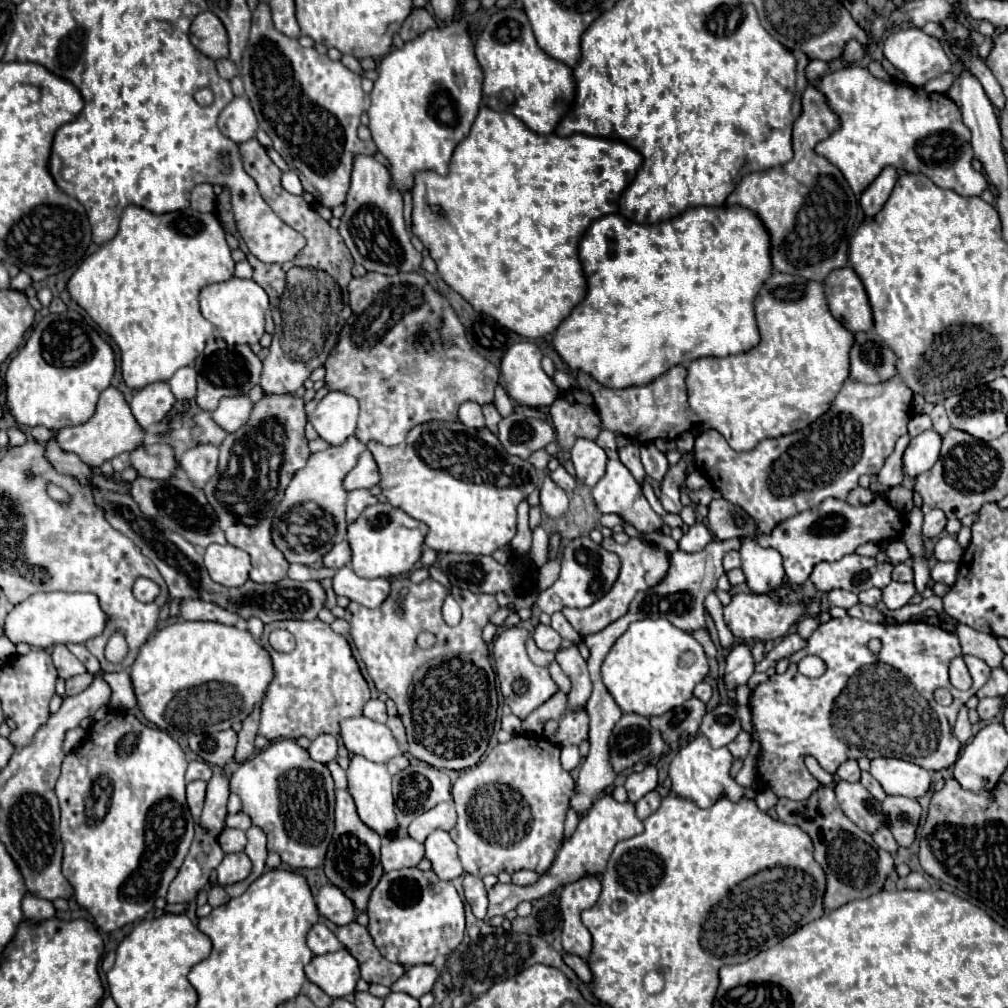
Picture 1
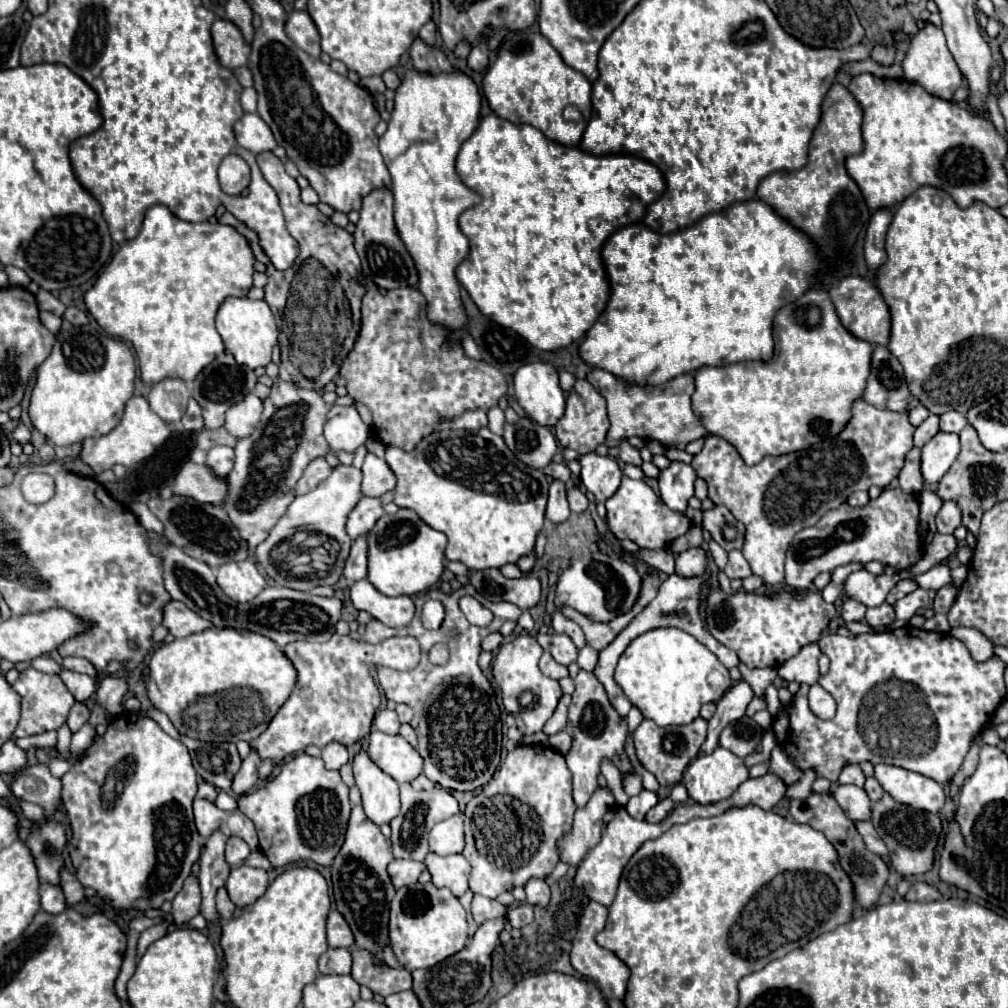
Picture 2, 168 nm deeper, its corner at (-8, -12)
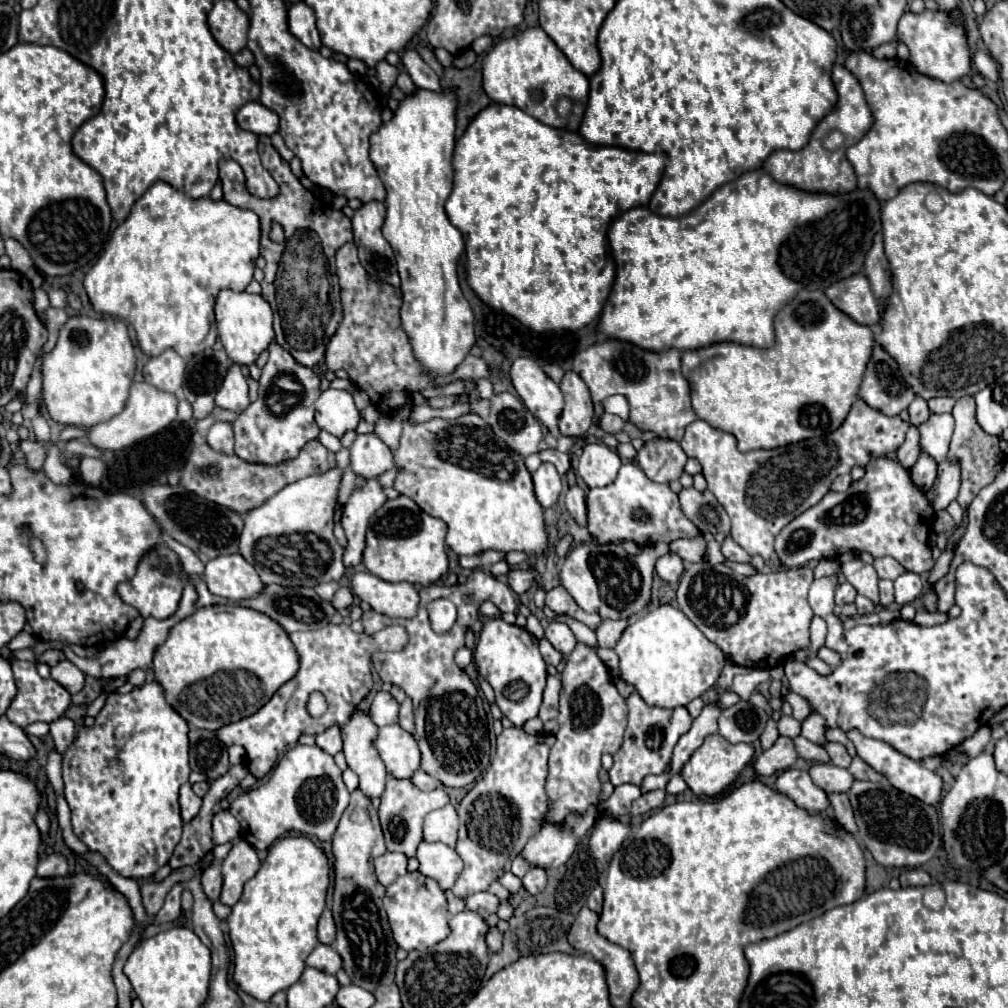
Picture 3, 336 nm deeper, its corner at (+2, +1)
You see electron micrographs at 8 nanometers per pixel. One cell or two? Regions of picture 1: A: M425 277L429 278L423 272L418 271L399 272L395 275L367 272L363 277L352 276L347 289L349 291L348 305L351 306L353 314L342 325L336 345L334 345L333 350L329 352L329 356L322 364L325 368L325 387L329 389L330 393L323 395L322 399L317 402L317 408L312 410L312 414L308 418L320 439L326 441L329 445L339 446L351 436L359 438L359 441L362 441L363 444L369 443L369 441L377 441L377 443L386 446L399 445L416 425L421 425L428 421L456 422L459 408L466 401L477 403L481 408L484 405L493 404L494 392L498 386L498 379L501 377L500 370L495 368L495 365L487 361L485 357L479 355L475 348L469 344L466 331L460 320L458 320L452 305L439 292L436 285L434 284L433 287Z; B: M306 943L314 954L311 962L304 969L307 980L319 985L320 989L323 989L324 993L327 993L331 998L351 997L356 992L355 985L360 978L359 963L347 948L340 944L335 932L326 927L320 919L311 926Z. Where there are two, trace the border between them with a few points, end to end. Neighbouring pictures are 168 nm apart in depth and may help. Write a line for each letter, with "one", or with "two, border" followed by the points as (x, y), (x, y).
A: two, border (330, 391), (338, 390), (350, 394), (358, 403), (359, 411), (353, 431), (354, 435)
B: two, border (343, 948), (328, 952), (314, 955)

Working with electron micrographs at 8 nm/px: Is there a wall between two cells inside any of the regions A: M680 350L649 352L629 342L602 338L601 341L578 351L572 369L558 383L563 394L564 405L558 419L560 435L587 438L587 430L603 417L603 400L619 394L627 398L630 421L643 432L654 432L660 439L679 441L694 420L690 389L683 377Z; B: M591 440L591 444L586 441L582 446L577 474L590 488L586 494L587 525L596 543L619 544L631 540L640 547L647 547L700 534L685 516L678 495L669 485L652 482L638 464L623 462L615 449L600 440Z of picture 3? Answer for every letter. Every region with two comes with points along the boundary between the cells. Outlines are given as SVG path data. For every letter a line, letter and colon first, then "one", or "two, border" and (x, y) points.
A: two, border (571, 369), (583, 380), (589, 390), (595, 421)
B: two, border (623, 462), (619, 466), (613, 481), (590, 489)

